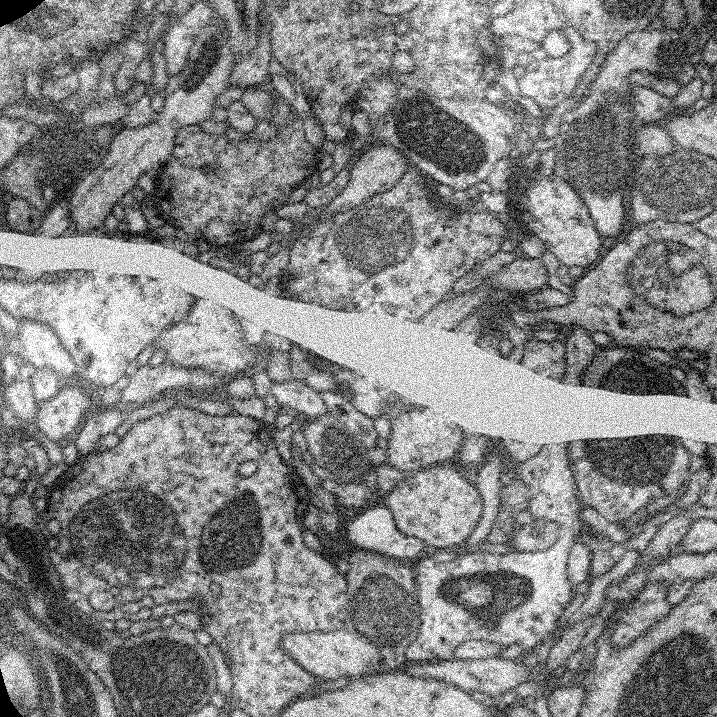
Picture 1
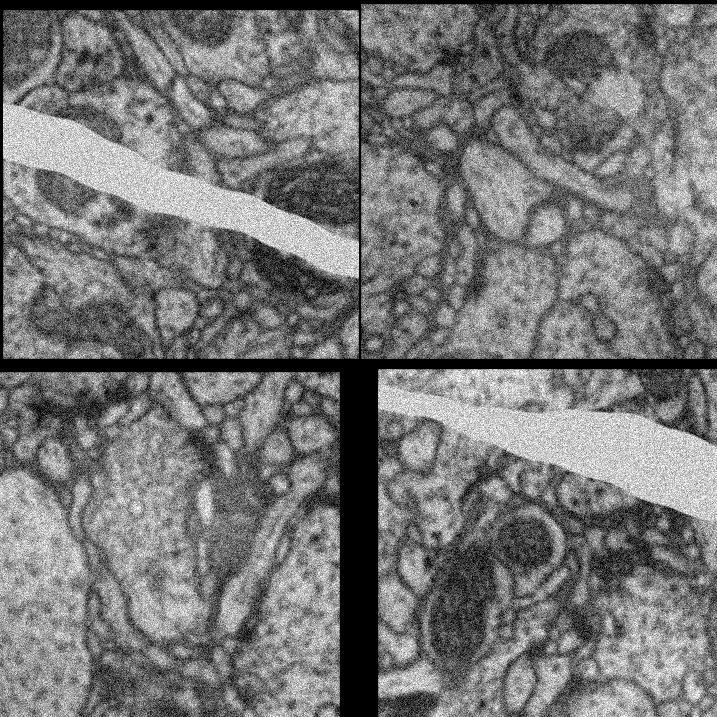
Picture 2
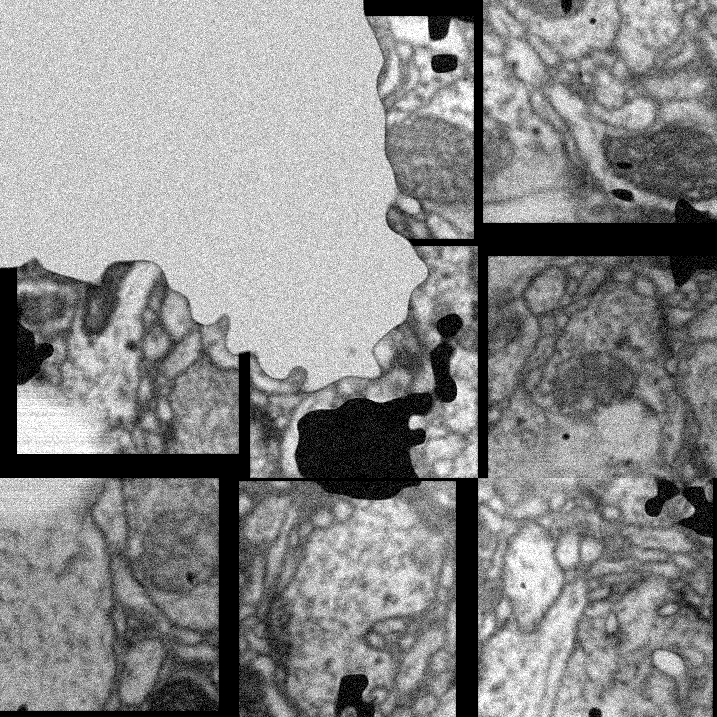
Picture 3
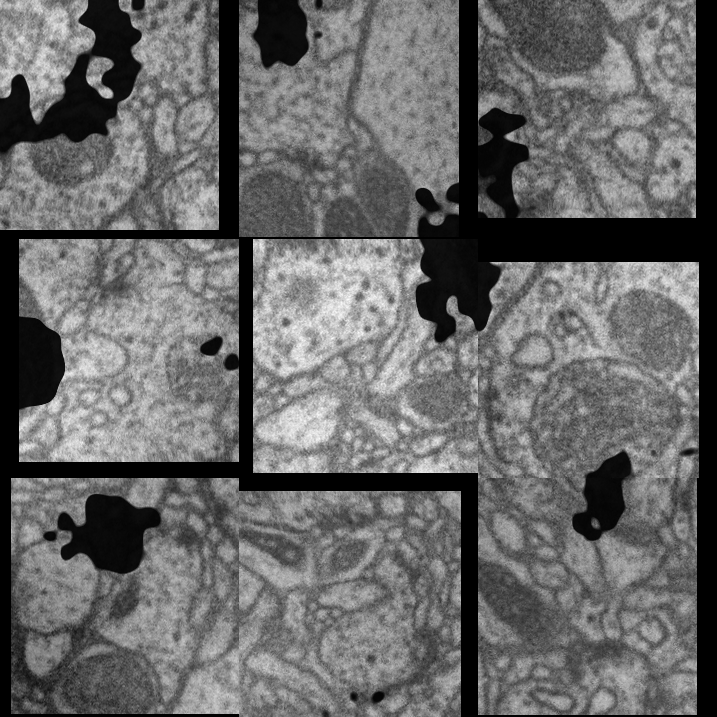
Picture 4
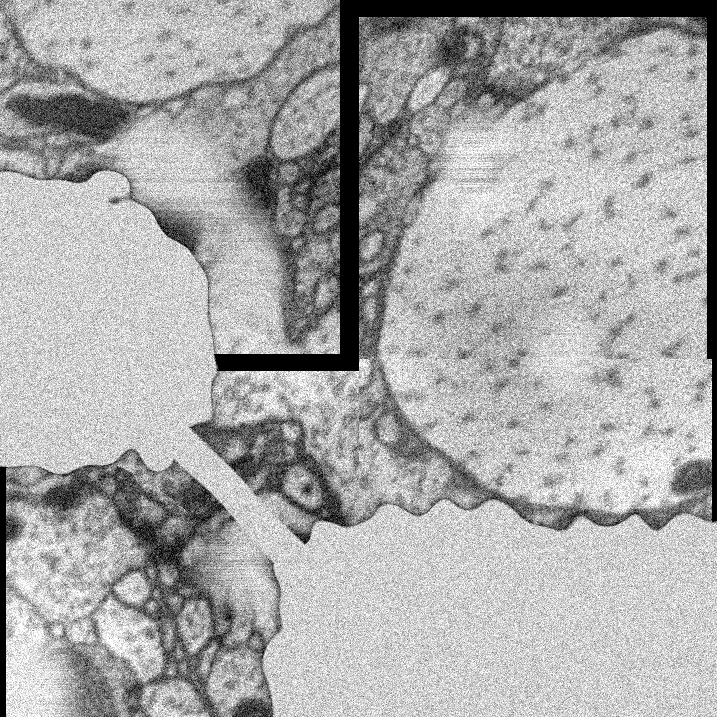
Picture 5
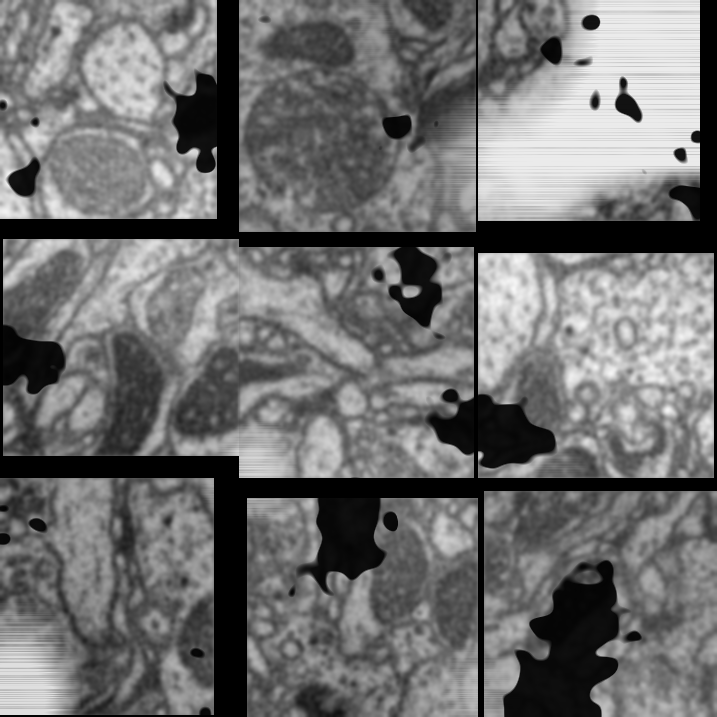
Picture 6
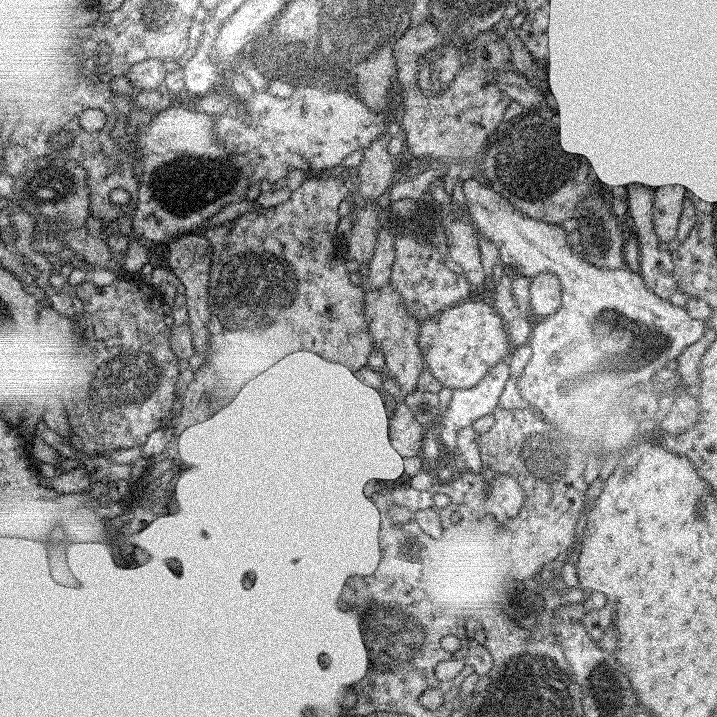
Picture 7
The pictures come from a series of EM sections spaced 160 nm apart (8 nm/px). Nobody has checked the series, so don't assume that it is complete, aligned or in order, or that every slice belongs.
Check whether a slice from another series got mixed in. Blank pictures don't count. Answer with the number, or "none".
5

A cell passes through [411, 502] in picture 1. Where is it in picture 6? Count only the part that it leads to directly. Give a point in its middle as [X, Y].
[123, 67]

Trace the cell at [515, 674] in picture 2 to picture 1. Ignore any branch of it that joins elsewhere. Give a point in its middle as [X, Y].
[539, 536]

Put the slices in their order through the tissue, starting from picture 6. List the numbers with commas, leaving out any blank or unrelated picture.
6, 4, 1, 7, 2, 3

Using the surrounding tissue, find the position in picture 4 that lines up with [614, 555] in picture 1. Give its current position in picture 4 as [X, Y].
[147, 223]

